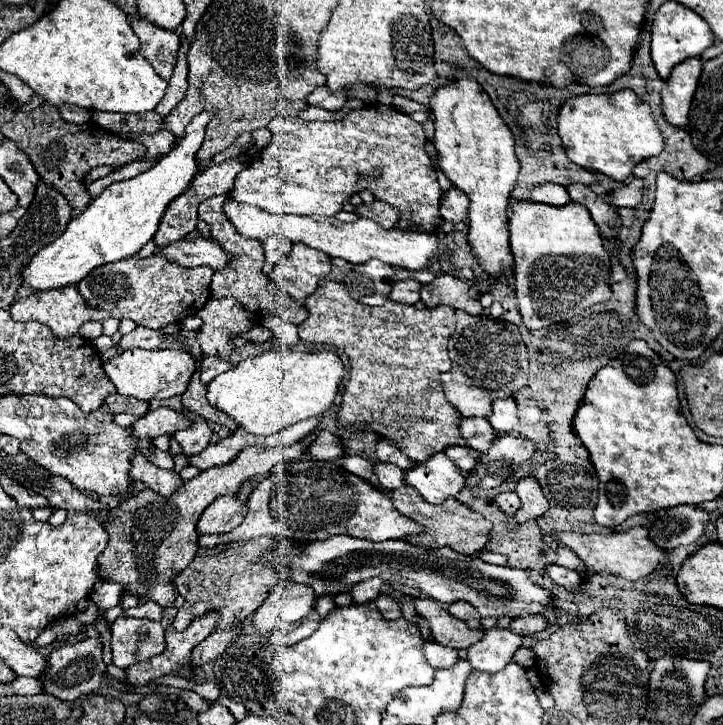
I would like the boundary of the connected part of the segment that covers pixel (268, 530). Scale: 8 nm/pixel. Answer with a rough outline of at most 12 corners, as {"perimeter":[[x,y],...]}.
{"perimeter":[[297,460],[251,490],[235,530],[383,542],[425,528],[339,464]]}

